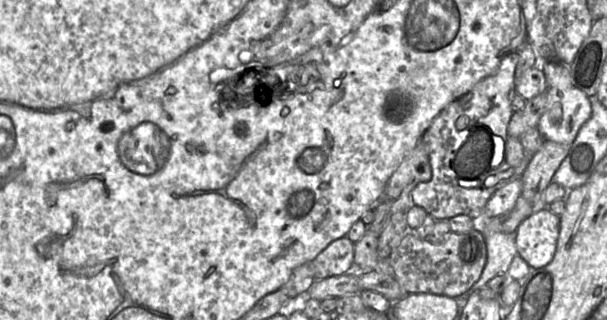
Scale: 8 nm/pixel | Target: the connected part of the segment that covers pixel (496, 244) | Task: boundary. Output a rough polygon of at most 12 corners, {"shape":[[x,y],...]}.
{"shape":[[482,233],[487,262],[470,292],[507,272],[518,254],[514,233]]}

